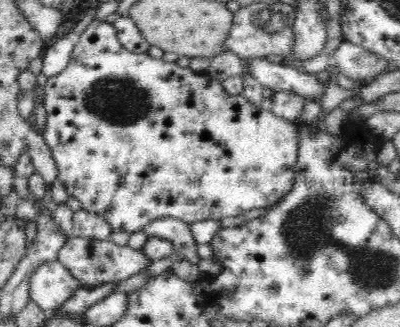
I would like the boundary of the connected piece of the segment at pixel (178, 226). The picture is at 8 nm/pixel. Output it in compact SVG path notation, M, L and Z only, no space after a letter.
M155 218L142 227L142 230L147 236L161 237L171 241L175 254L179 254L183 260L195 263L199 259L197 243L189 227L190 224L177 218Z

